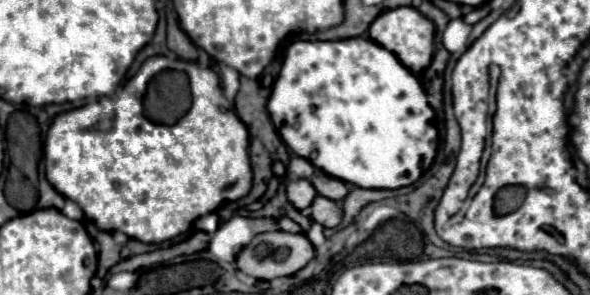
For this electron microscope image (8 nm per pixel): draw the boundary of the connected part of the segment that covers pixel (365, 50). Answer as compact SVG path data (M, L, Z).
M363 37L291 43L267 111L295 155L363 189L411 185L437 153L435 115L419 79L393 53Z

